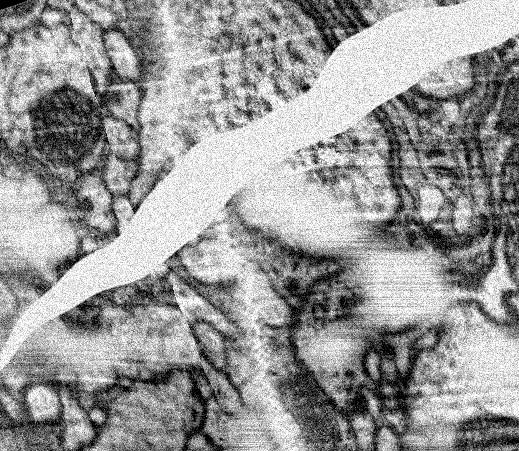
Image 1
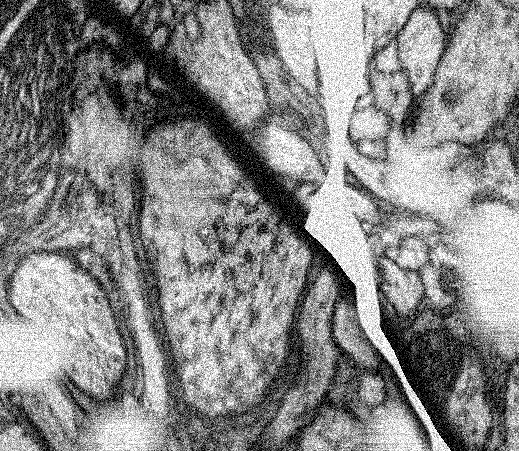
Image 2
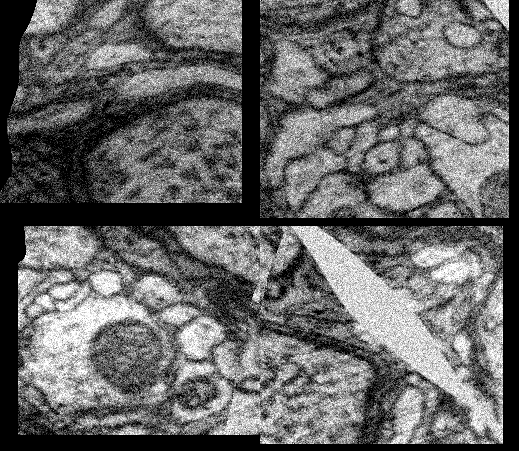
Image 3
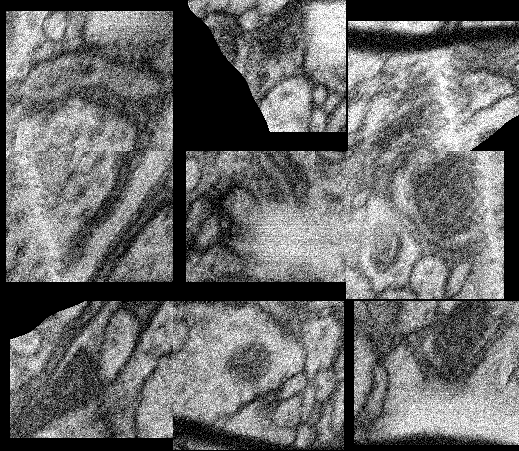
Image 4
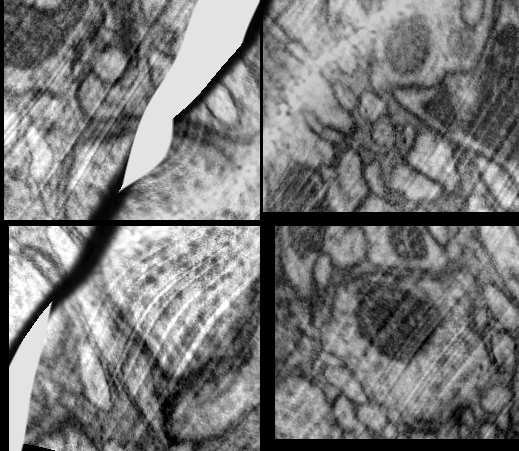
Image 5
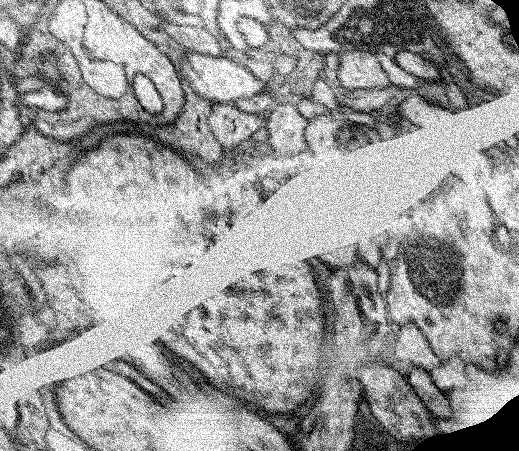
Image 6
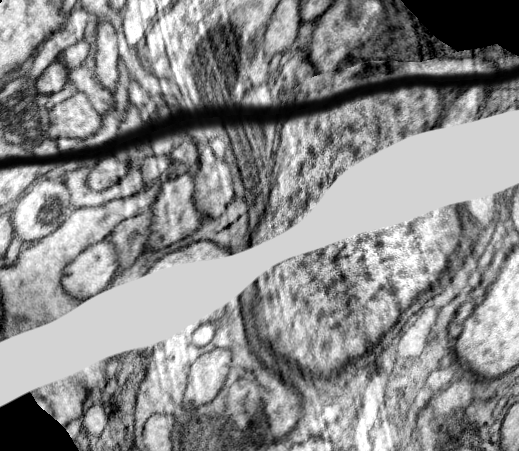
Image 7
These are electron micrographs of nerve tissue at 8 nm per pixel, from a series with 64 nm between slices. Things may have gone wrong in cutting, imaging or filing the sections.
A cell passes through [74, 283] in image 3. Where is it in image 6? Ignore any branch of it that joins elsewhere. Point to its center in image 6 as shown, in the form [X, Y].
[449, 376]

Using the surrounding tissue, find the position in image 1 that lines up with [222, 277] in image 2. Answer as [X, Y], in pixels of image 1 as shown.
[268, 61]

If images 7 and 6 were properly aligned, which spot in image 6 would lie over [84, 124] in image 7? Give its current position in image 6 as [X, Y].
[352, 77]

